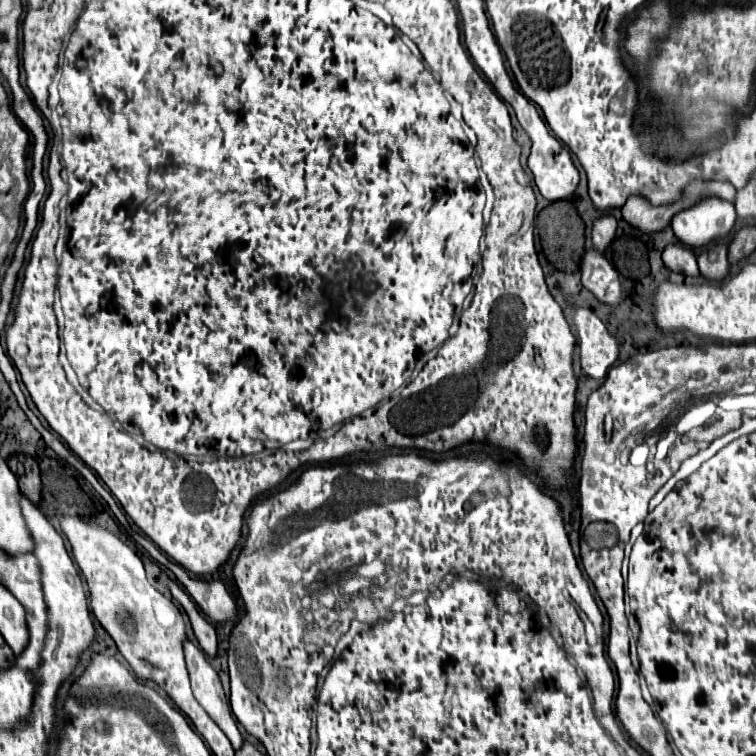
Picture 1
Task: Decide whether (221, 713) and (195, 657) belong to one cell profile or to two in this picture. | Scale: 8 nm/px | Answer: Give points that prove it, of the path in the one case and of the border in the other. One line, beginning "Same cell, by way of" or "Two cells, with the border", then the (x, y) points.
Same cell, by way of (208, 685)

